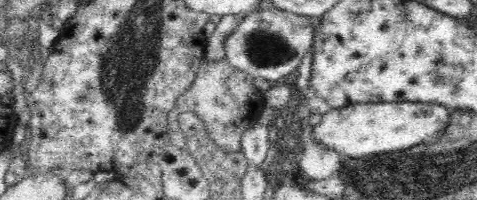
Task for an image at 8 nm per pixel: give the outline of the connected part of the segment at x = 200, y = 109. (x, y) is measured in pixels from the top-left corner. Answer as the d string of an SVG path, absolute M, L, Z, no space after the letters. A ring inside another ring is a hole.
M226 58L205 60L198 68L193 84L176 100L173 112L169 111L169 126L173 130L173 124L177 124L177 116L182 112L193 111L203 120L209 137L218 147L227 152L241 153L243 134L257 125L265 107L263 95L255 87L251 75L231 66Z

